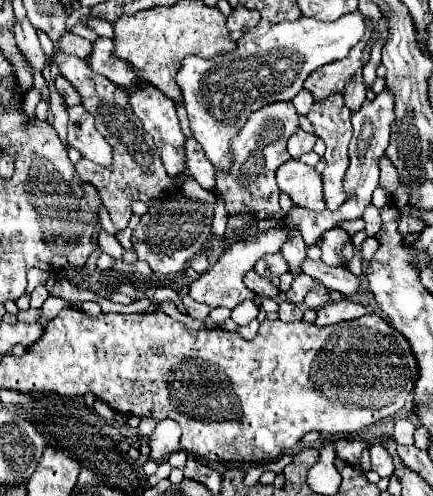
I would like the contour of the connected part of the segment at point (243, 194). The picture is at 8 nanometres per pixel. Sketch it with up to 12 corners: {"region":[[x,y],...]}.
{"region":[[291,102],[249,116],[215,172],[227,214],[279,212]]}

